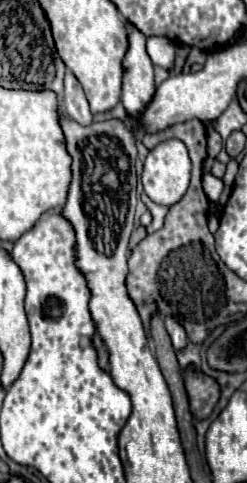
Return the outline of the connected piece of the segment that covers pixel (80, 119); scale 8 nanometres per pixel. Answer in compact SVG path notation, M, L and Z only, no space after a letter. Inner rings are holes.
M66 70L64 76L64 92L62 92L62 106L64 112L76 120L82 126L90 126L92 124L92 112L88 108L88 100L84 96L84 90L80 86L80 82L76 80L76 76Z

